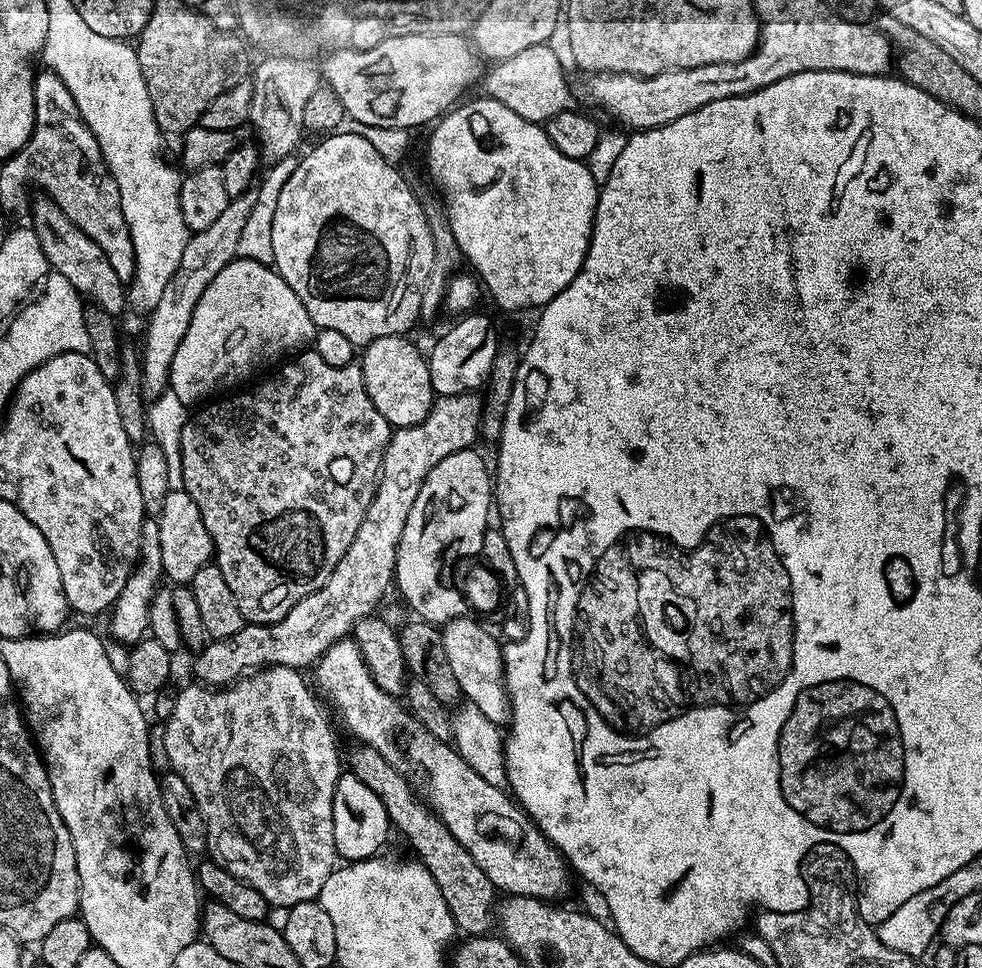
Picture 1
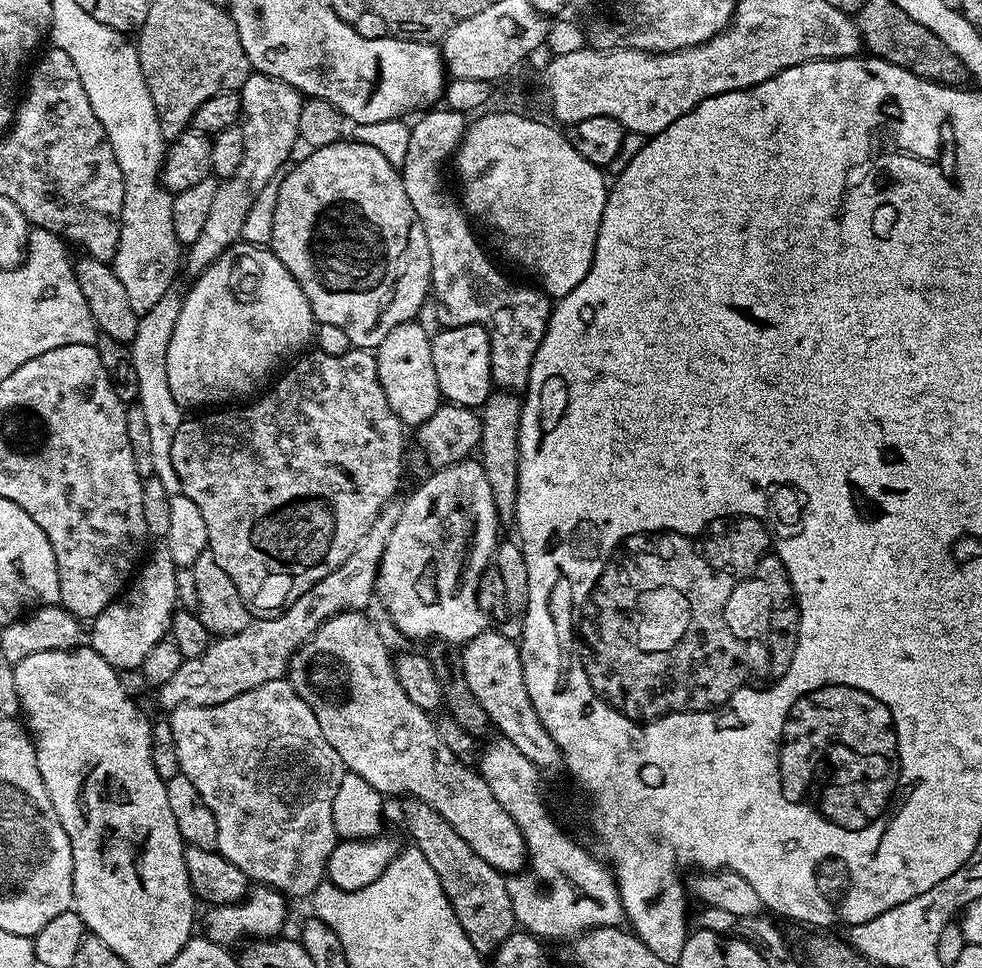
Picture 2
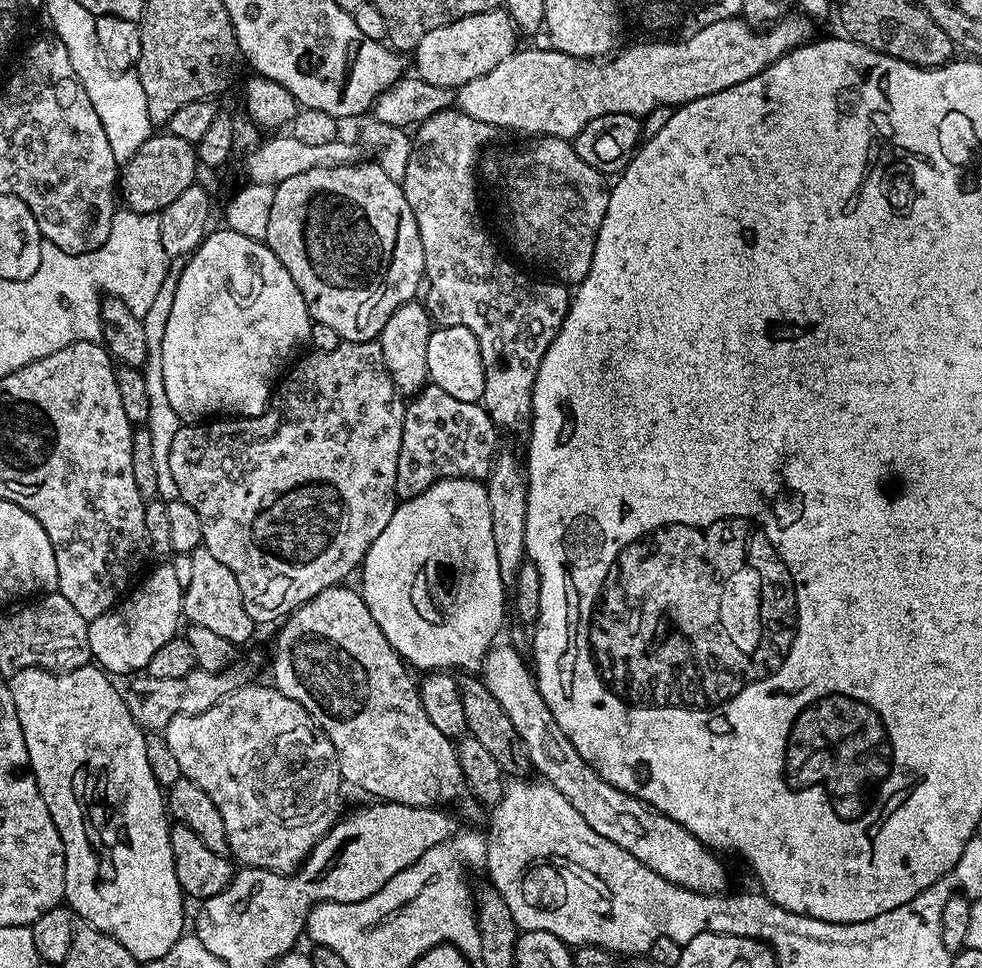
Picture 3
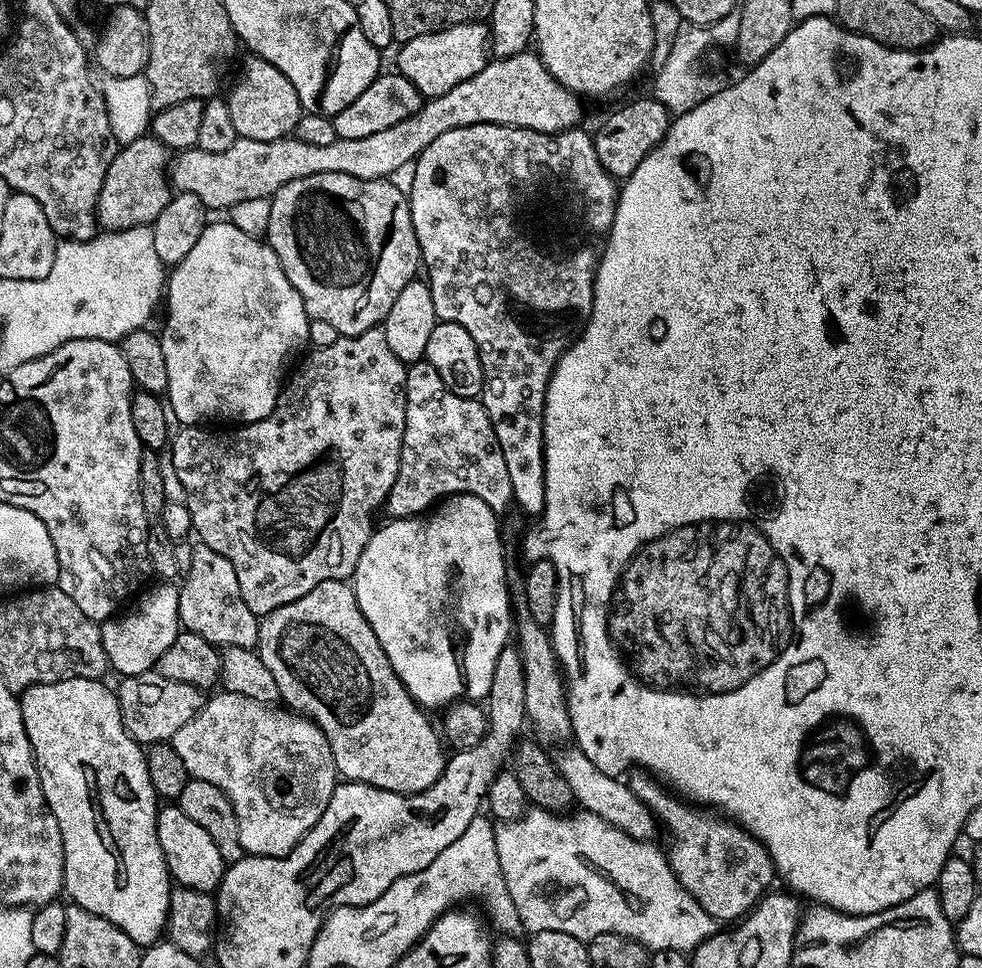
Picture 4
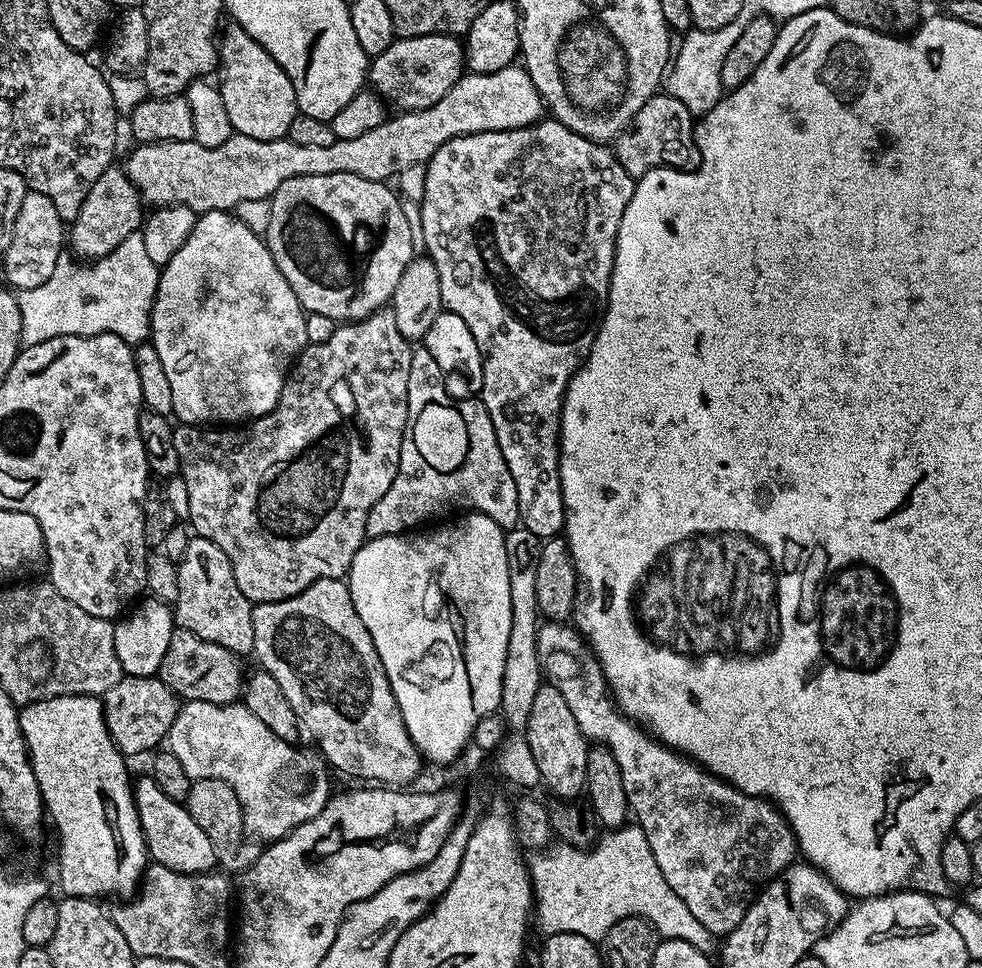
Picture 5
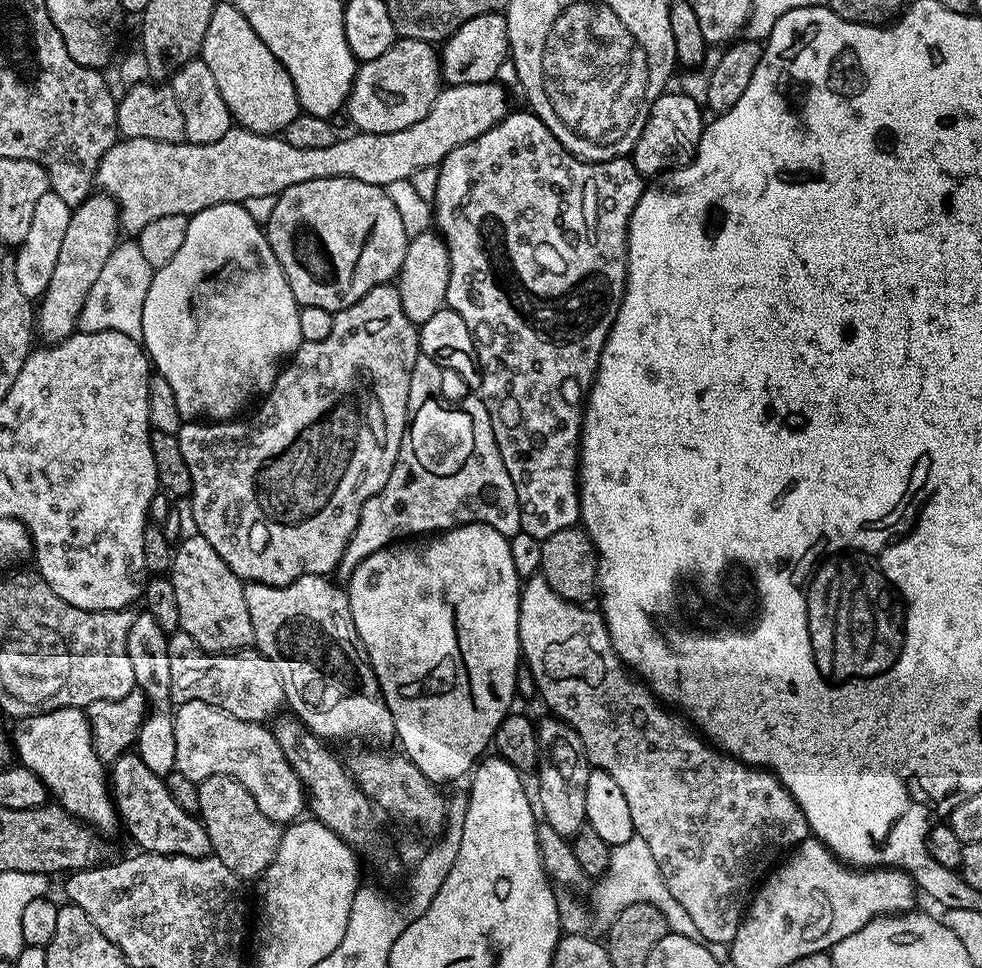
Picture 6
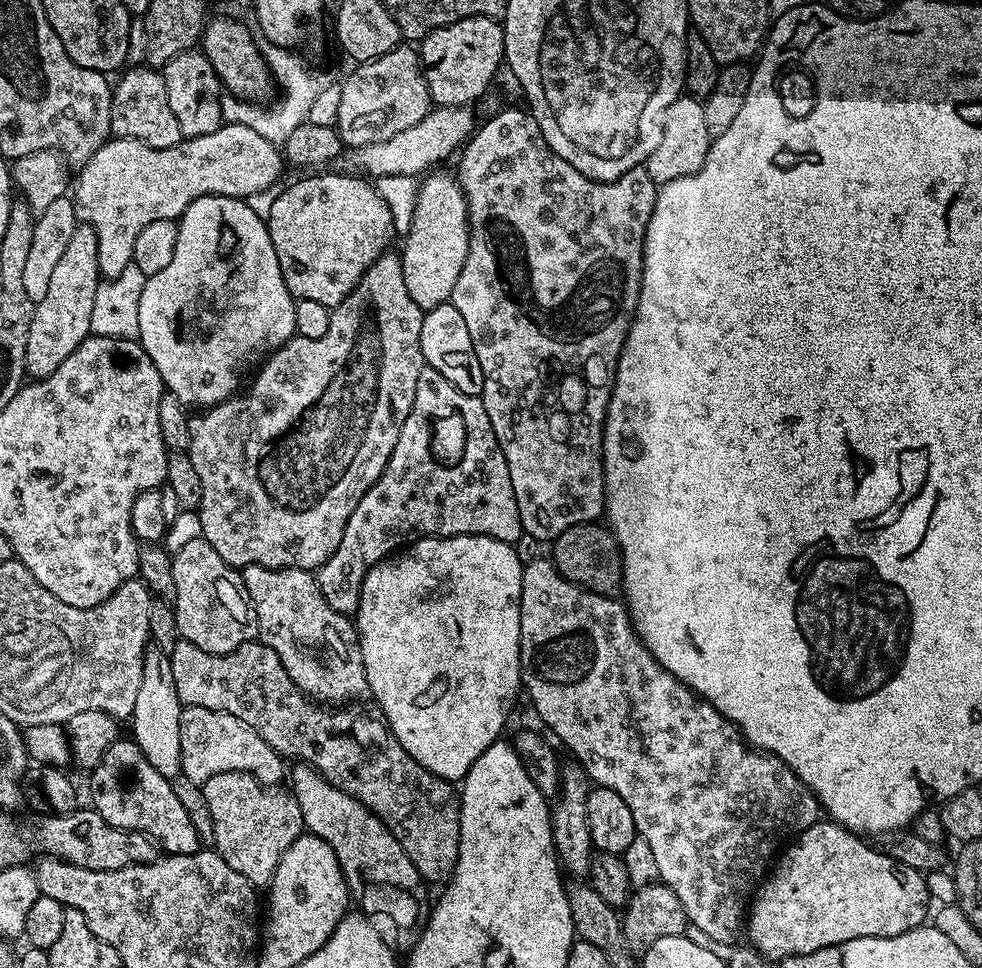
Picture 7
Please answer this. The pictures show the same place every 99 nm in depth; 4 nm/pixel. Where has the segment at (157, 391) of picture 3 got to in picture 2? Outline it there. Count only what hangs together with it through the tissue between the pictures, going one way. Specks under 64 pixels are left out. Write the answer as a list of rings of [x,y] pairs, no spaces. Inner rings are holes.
[[[172,283],[162,297],[153,301],[150,308],[139,315],[138,329],[129,344],[129,352],[134,370],[137,371],[139,398],[138,406],[145,411],[145,421],[152,440],[153,463],[155,479],[162,482],[168,495],[181,493],[181,479],[174,471],[170,459],[170,449],[173,445],[174,434],[184,419],[184,412],[180,404],[174,401],[170,393],[169,379],[166,371],[166,354],[169,353],[170,338],[173,337],[174,326],[177,324],[178,314],[181,313],[183,293],[177,283]]]

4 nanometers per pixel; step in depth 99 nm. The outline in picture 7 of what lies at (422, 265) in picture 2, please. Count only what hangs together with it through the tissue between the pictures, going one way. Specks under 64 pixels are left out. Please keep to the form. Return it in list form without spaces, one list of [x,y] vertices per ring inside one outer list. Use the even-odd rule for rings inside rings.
[[[328,172],[325,176],[308,176],[305,180],[300,180],[297,184],[285,187],[278,198],[274,201],[274,206],[270,209],[267,218],[268,233],[270,242],[274,242],[274,254],[278,254],[278,266],[282,266],[282,278],[290,290],[290,294],[296,300],[309,300],[310,302],[322,302],[322,306],[328,309],[336,308],[346,299],[349,294],[356,288],[356,284],[364,277],[364,271],[371,266],[375,260],[385,255],[389,251],[388,243],[394,240],[392,229],[392,220],[390,208],[376,192],[375,187],[363,175],[344,174],[348,176],[339,176],[336,172]]]

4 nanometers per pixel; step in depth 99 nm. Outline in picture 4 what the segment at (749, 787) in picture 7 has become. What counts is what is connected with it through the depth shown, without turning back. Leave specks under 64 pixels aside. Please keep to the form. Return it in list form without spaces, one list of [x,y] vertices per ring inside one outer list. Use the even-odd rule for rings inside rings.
[[[648,774],[636,775],[640,776],[630,780],[630,787],[633,794],[652,811],[663,831],[664,828],[668,831],[672,839],[672,845],[666,848],[668,864],[680,881],[681,889],[692,897],[699,911],[701,908],[709,912],[716,920],[736,922],[747,916],[773,887],[772,880],[776,876],[772,855],[764,843],[747,828],[715,811],[693,806],[676,794],[668,796],[669,789],[659,779]]]

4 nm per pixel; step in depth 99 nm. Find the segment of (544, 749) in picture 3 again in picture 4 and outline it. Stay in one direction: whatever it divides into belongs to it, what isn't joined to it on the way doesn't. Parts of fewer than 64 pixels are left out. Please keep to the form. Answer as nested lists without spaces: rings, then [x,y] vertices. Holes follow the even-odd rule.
[[[568,746],[563,749],[564,753],[555,757],[556,769],[566,778],[566,782],[572,791],[572,799],[577,805],[581,804],[585,813],[594,815],[600,820],[605,820],[607,824],[613,824],[616,828],[621,828],[628,836],[635,837],[636,840],[648,840],[658,832],[658,824],[654,819],[652,811],[646,807],[632,792],[627,783],[623,784],[623,779],[611,776],[605,772],[600,772],[586,758],[586,754],[575,746]]]

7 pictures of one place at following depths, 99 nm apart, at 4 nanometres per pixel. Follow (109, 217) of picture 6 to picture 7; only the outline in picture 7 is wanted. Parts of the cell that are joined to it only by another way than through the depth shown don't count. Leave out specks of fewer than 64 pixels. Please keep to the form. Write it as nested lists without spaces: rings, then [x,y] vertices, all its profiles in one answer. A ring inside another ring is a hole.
[[[78,226],[70,238],[66,251],[57,262],[50,277],[50,290],[46,298],[35,301],[30,322],[30,334],[26,334],[26,362],[24,371],[29,377],[39,378],[54,374],[74,350],[90,334],[90,313],[94,311],[94,298],[100,289],[102,277],[96,261],[96,231]]]

